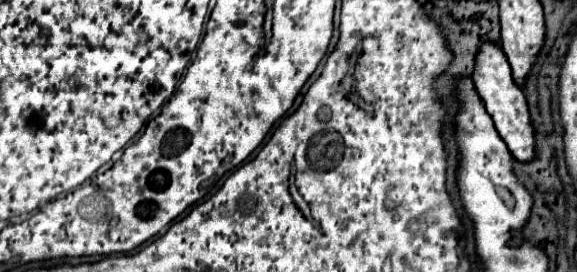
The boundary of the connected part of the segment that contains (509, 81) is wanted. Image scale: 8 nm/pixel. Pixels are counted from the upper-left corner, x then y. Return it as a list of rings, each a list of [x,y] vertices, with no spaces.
[[[484,43],[484,47],[480,47],[480,51],[476,53],[476,67],[472,71],[472,81],[486,105],[488,115],[494,119],[496,131],[506,141],[512,155],[518,161],[530,161],[534,157],[534,129],[530,123],[526,99],[522,89],[514,83],[512,69],[498,43]]]

